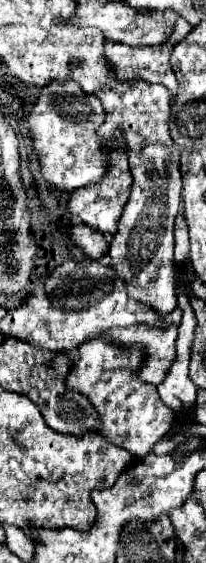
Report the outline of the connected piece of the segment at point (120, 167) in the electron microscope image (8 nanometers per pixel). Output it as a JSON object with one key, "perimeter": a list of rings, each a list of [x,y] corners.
{"perimeter":[[[111,153],[111,161],[107,165],[107,171],[103,175],[103,179],[91,187],[83,187],[81,191],[73,191],[69,197],[69,213],[75,221],[81,221],[97,231],[103,233],[115,233],[117,231],[117,221],[119,215],[129,199],[129,189],[131,189],[131,173],[129,173],[129,165],[123,153]]]}

